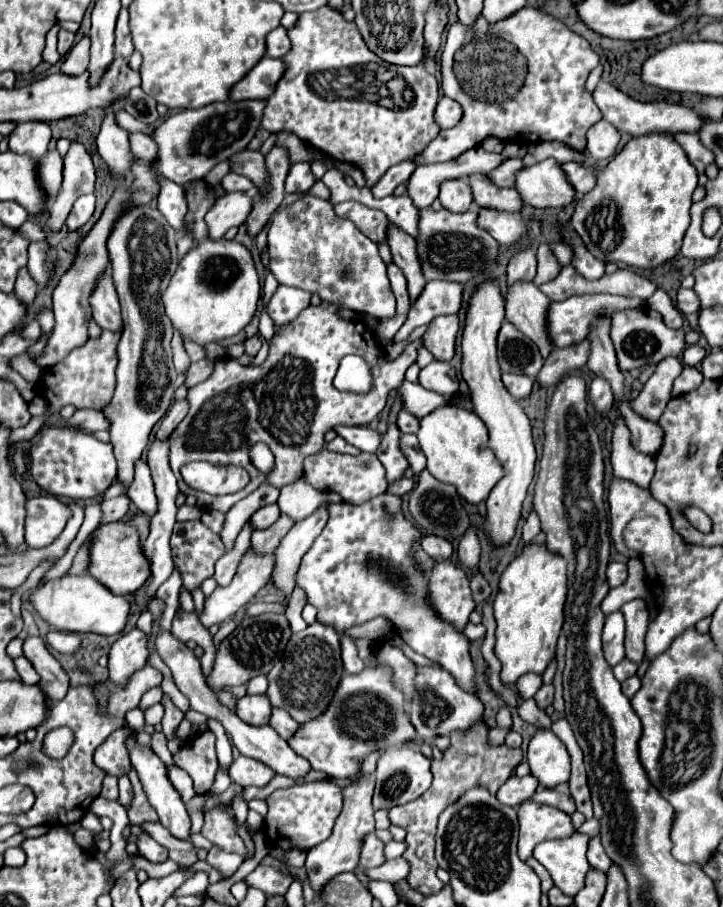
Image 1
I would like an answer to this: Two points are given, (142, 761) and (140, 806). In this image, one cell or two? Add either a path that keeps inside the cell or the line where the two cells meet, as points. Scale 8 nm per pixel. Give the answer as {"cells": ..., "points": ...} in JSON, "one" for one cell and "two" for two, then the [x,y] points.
{"cells":"two","points":[[131,765],[138,772],[143,791],[146,793],[154,810],[156,810],[159,821]]}

